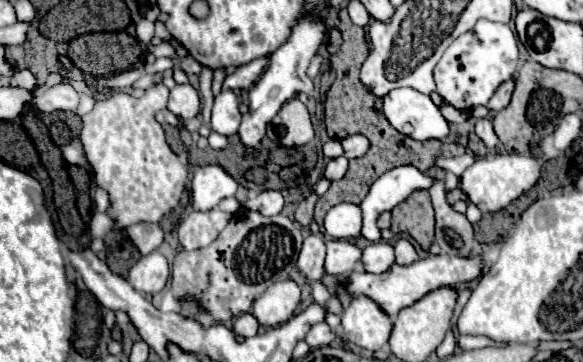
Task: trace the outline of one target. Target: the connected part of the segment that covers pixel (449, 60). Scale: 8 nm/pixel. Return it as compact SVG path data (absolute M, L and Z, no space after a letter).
M478 20L474 28L456 38L434 68L436 92L456 110L486 106L496 88L510 80L518 68L518 44L508 24Z

